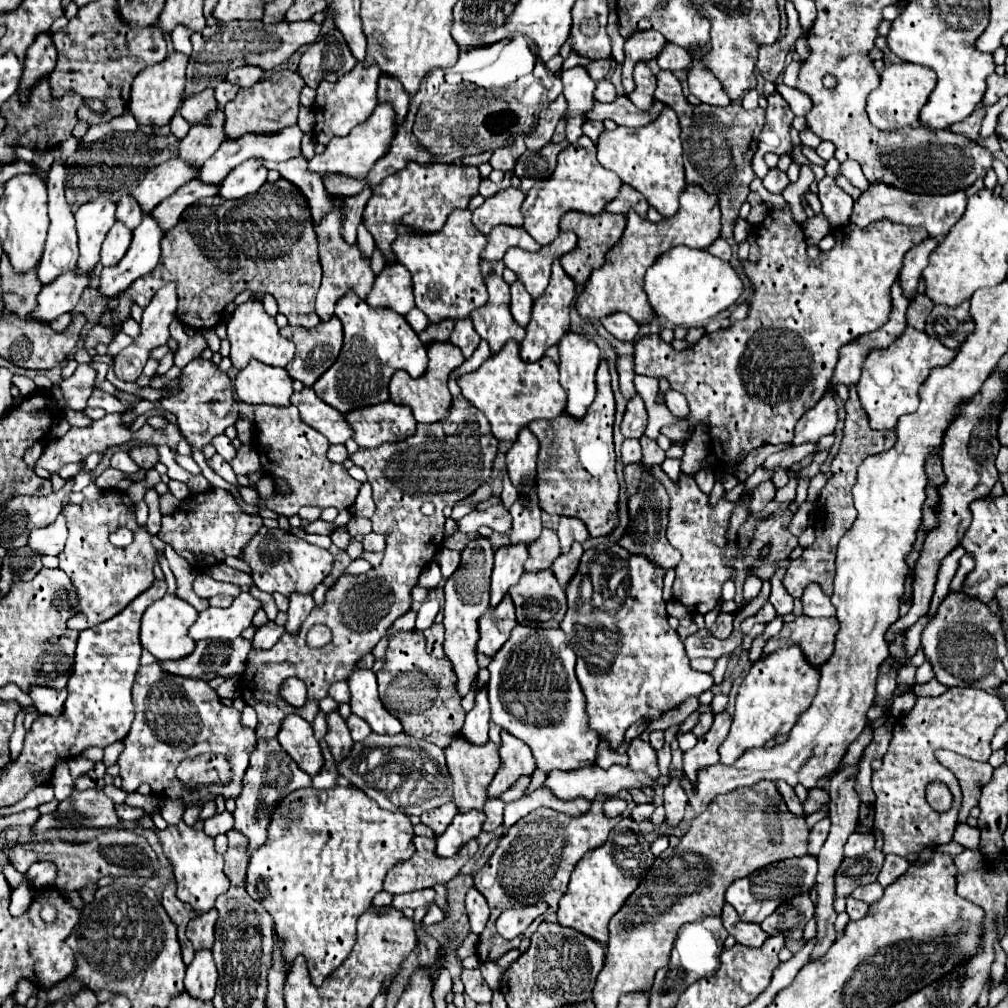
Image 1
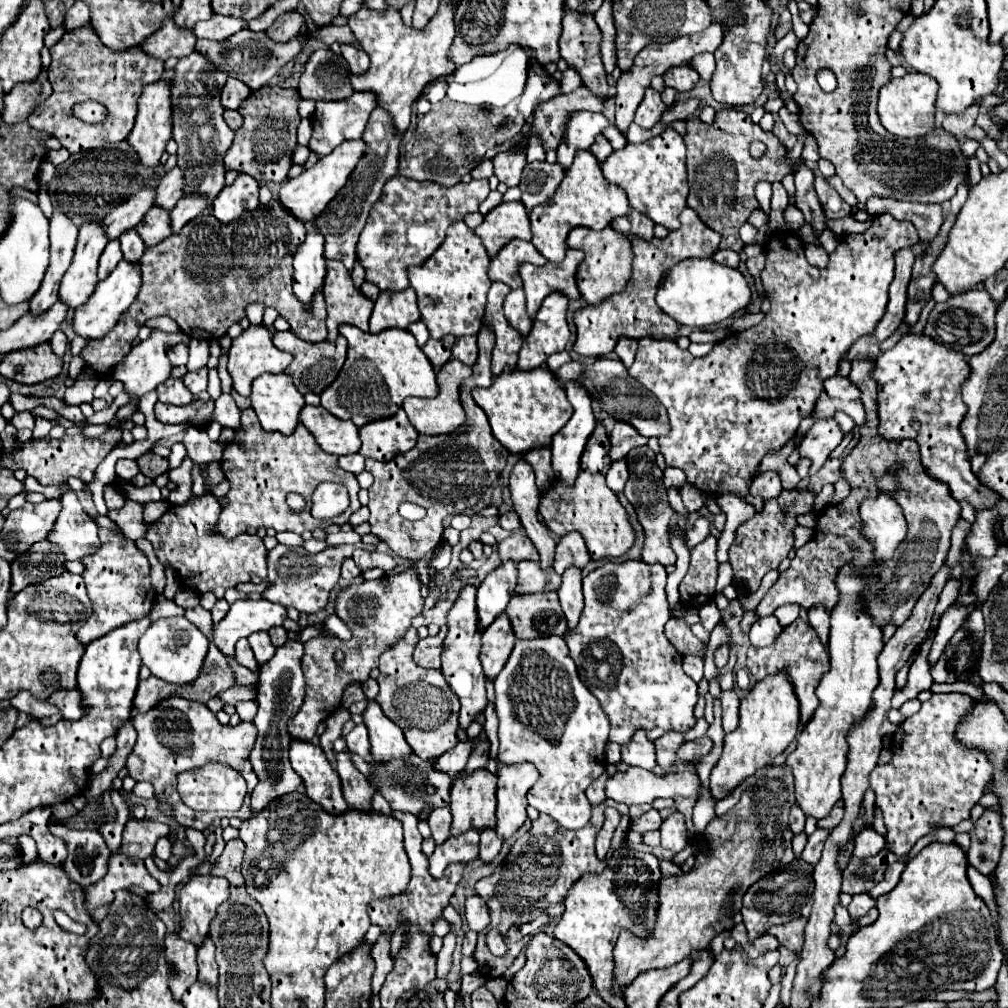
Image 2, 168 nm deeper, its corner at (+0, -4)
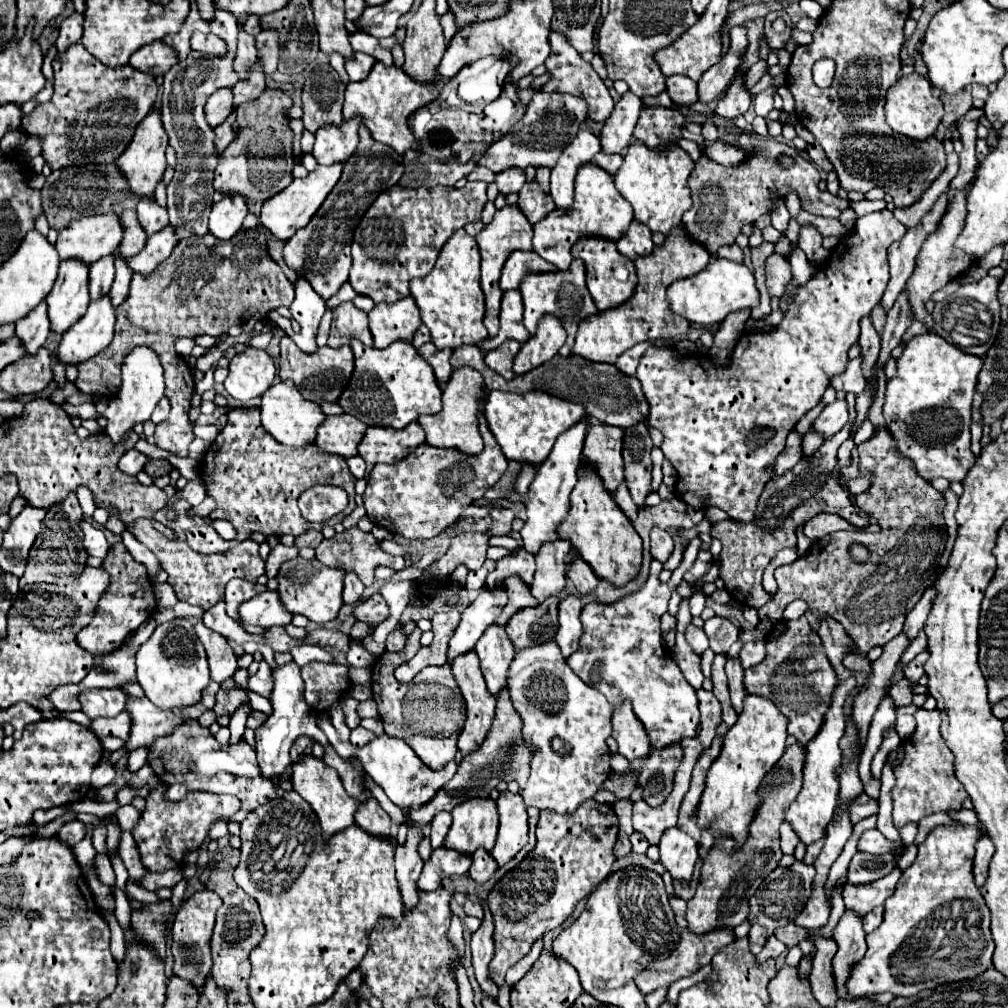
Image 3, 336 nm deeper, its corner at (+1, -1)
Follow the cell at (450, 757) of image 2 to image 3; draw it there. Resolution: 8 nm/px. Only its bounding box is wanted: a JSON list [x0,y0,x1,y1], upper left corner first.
[317,716,456,810]

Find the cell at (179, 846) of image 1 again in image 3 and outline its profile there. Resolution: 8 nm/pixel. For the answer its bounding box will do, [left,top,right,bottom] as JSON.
[172,890,220,992]

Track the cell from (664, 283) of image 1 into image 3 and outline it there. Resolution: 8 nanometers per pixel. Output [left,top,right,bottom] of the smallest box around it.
[668,258,760,324]

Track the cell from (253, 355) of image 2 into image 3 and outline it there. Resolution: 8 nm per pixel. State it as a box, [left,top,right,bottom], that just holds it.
[224,348,274,400]

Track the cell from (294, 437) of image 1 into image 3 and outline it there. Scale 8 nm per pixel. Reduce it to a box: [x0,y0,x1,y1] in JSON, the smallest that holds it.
[186,407,356,554]

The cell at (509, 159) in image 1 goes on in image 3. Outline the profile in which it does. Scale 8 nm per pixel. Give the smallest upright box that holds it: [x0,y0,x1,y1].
[496,170,526,194]

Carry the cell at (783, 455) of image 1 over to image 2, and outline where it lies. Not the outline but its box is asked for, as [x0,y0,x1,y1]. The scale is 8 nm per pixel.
[799,421,843,475]

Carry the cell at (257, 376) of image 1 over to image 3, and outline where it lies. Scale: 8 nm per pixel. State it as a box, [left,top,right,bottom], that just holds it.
[260,382,326,448]

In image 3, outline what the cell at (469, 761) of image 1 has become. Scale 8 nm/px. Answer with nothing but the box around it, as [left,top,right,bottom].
[444,798,498,854]

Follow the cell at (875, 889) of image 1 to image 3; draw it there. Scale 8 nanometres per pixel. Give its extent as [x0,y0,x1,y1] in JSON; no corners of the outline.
[832,912,866,1000]

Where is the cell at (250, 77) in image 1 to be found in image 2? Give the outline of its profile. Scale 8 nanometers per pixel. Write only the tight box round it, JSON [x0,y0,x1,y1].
[221,77,251,109]

